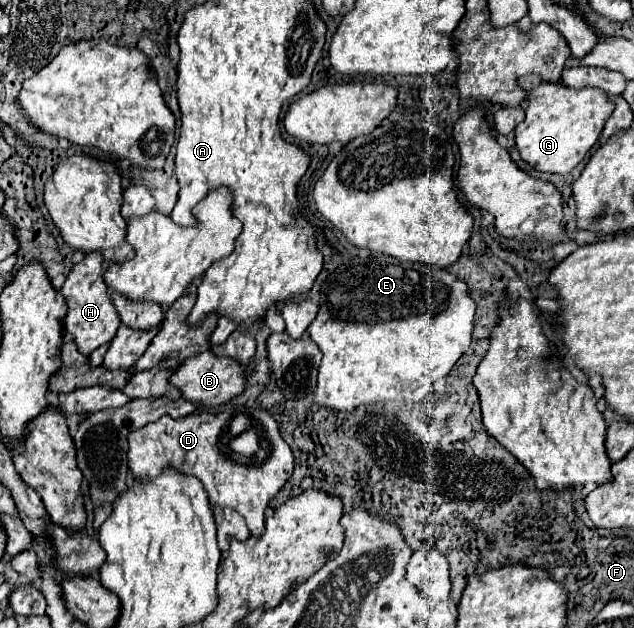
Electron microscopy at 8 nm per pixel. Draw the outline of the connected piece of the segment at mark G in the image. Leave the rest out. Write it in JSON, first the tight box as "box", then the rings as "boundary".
{"box":[515,81,615,175],"boundary":[[[549,81],[529,85],[527,117],[515,127],[515,141],[521,159],[537,171],[567,175],[597,143],[603,131],[603,123],[611,117],[613,109],[615,103],[609,99],[609,95],[593,87],[577,91],[565,87],[563,83]]]}

